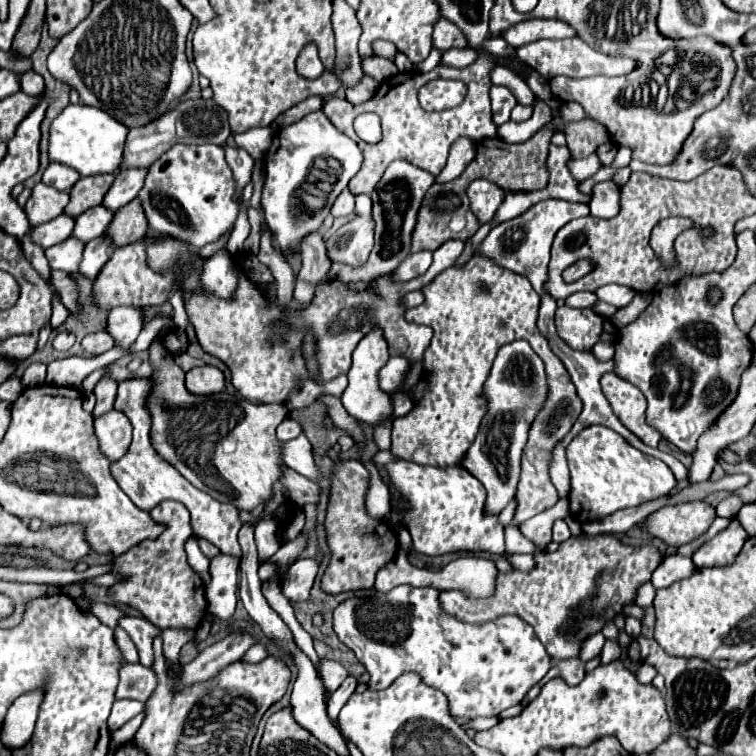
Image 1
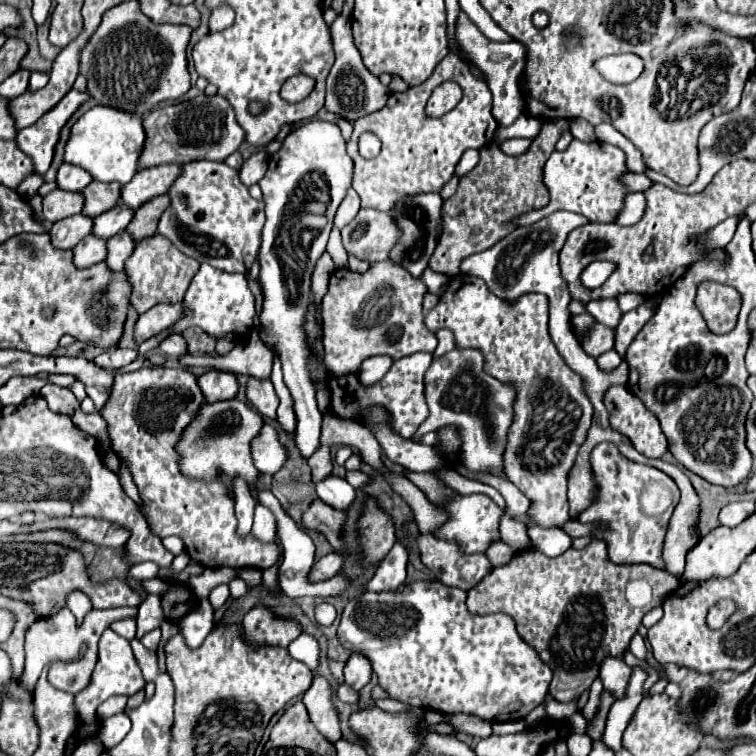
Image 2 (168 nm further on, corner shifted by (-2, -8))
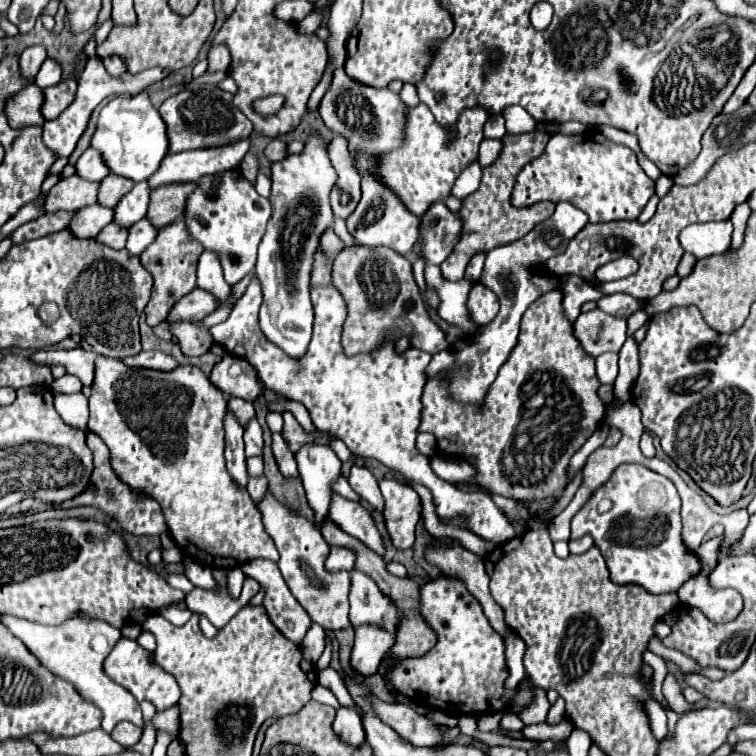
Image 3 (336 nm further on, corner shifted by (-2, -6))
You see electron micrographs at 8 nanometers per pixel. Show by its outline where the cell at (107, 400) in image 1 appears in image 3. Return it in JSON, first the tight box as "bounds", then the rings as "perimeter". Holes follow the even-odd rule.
{"bounds":[29,349,97,387],"perimeter":[[[47,349],[47,351],[35,351],[33,355],[29,355],[29,361],[37,363],[37,365],[61,365],[65,367],[67,373],[75,375],[81,379],[83,387],[91,387],[93,379],[95,379],[95,359],[97,353],[95,351],[87,351],[87,349],[71,349],[71,351],[61,351],[61,349]]]}

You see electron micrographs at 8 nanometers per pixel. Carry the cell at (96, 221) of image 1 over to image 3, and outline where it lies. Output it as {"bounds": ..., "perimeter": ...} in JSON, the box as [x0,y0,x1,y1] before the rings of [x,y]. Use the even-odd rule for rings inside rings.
{"bounds":[113,181,149,229],"perimeter":[[[145,181],[137,183],[113,209],[113,223],[117,223],[119,227],[127,229],[131,227],[135,221],[141,221],[147,213],[147,203],[149,203],[149,187]]]}

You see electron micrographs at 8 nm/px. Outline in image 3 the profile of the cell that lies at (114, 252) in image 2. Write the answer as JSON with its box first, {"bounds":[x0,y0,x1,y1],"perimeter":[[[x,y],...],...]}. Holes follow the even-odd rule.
{"bounds":[125,221,157,255],"perimeter":[[[137,221],[135,225],[129,227],[129,237],[125,243],[125,249],[129,251],[129,255],[141,255],[143,249],[157,237],[157,229],[147,221]]]}

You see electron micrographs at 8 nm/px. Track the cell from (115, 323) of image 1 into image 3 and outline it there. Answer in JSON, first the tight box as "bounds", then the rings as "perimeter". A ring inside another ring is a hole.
{"bounds":[167,289,217,323],"perimeter":[[[193,289],[191,293],[181,297],[171,307],[171,311],[167,315],[167,323],[201,321],[205,315],[215,311],[215,307],[217,307],[217,303],[215,303],[215,297],[211,297],[211,293],[207,293],[203,289]]]}

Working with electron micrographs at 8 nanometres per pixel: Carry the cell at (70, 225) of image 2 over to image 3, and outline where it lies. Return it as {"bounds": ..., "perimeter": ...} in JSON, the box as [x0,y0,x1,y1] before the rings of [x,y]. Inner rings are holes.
{"bounds":[67,203,113,239],"perimeter":[[[95,203],[91,207],[83,207],[75,211],[67,229],[79,239],[93,239],[111,221],[113,221],[113,209]]]}

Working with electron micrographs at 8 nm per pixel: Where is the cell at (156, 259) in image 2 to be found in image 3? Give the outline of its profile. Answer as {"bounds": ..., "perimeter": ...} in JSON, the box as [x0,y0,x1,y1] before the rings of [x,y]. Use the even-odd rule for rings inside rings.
{"bounds":[139,221,203,325],"perimeter":[[[173,221],[171,225],[159,229],[159,235],[155,237],[155,241],[139,255],[143,267],[153,275],[153,289],[151,289],[151,299],[145,307],[145,315],[147,315],[147,325],[157,325],[161,321],[165,321],[171,305],[187,295],[191,289],[195,289],[195,267],[197,267],[197,259],[201,255],[203,247],[197,241],[191,241],[191,237],[187,237],[187,229],[183,225],[183,221]]]}

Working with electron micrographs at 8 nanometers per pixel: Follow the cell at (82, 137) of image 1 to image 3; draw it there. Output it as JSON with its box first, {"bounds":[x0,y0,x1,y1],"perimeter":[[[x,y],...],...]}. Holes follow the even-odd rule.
{"bounds":[91,93,167,183],"perimeter":[[[147,93],[135,97],[115,97],[101,111],[97,119],[97,129],[91,137],[91,147],[97,149],[111,173],[127,177],[135,183],[145,181],[159,161],[167,155],[167,135],[159,111],[151,105]]]}

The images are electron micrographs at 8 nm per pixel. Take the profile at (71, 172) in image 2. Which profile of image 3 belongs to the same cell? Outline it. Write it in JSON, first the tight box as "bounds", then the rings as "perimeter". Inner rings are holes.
{"bounds":[75,149,109,181],"perimeter":[[[87,149],[77,159],[75,171],[81,179],[87,179],[87,181],[101,181],[105,175],[109,175],[109,169],[103,165],[103,159],[93,149]]]}

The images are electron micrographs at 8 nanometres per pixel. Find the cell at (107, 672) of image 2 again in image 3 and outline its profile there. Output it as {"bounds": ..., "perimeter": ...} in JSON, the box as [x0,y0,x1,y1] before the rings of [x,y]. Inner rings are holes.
{"bounds":[103,637,181,711],"perimeter":[[[121,637],[115,647],[111,649],[111,653],[107,655],[107,659],[103,661],[103,671],[107,677],[111,677],[113,681],[117,681],[121,687],[125,687],[129,693],[133,693],[133,697],[137,697],[137,701],[151,701],[157,711],[163,711],[171,705],[175,705],[181,697],[179,685],[173,679],[173,675],[165,673],[159,665],[149,661],[149,651],[145,651],[137,641],[125,639]]]}

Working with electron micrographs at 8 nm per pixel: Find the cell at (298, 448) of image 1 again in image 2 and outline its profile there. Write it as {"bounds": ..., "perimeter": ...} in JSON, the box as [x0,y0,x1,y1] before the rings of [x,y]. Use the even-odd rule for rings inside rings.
{"bounds":[317,475,357,511],"perimeter":[[[329,475],[321,483],[317,483],[317,495],[323,503],[339,511],[347,511],[357,497],[355,489],[345,479],[335,477],[335,475]]]}

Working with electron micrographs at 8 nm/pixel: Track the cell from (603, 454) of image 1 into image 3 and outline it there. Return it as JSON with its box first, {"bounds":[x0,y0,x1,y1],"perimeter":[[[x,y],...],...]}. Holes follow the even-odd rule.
{"bounds":[571,465,699,593],"perimeter":[[[619,465],[611,479],[593,493],[587,507],[583,507],[577,517],[571,521],[571,539],[579,539],[583,535],[591,535],[601,555],[607,561],[611,581],[625,585],[637,583],[643,585],[649,593],[667,593],[677,591],[687,579],[699,573],[699,559],[683,545],[681,539],[681,499],[677,487],[663,475],[649,471],[639,465]]]}

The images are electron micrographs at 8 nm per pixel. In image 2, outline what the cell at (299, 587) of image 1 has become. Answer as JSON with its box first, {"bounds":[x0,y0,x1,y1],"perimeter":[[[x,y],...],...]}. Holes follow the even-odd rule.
{"bounds":[311,553,343,581],"perimeter":[[[329,553],[321,559],[315,561],[315,565],[311,567],[311,581],[325,581],[331,579],[333,575],[337,575],[343,567],[343,557],[339,553]]]}

